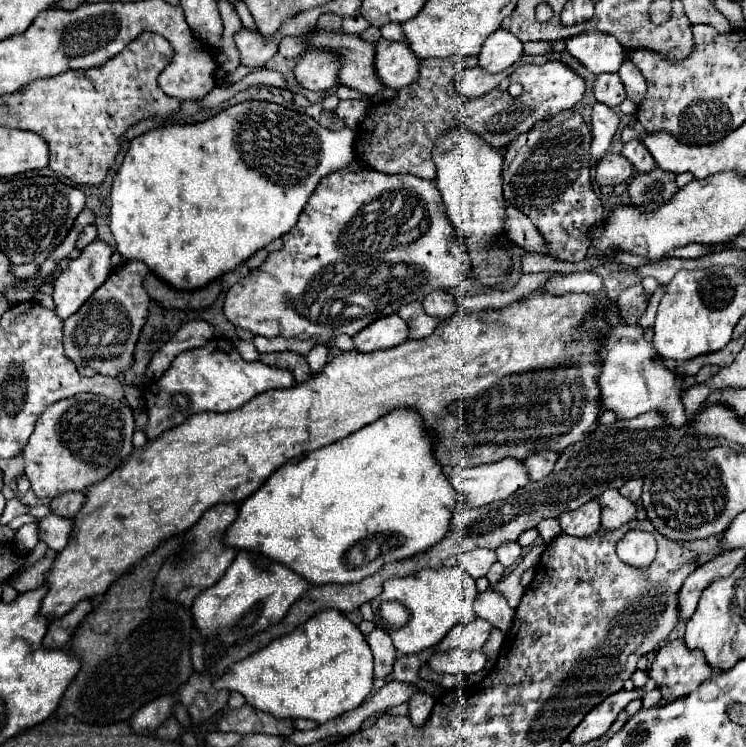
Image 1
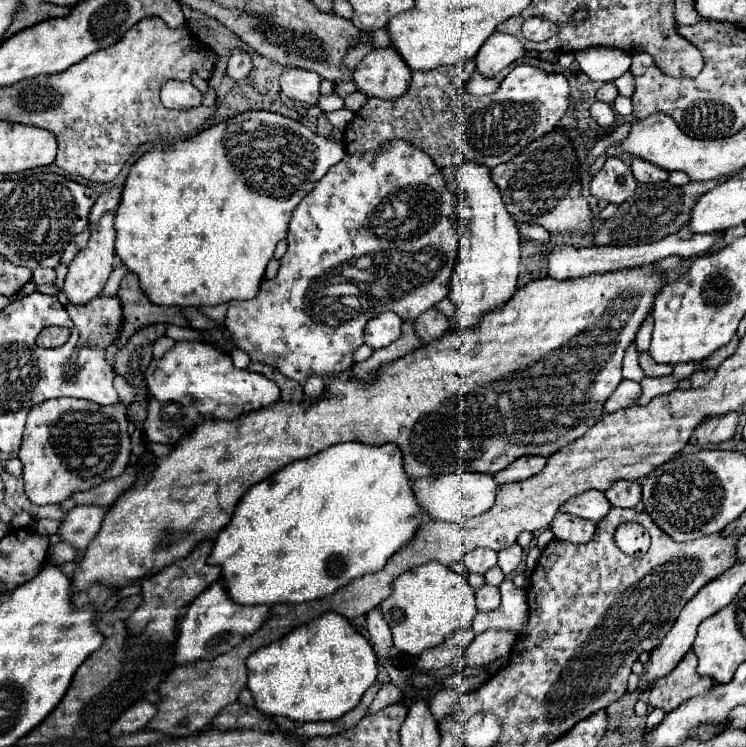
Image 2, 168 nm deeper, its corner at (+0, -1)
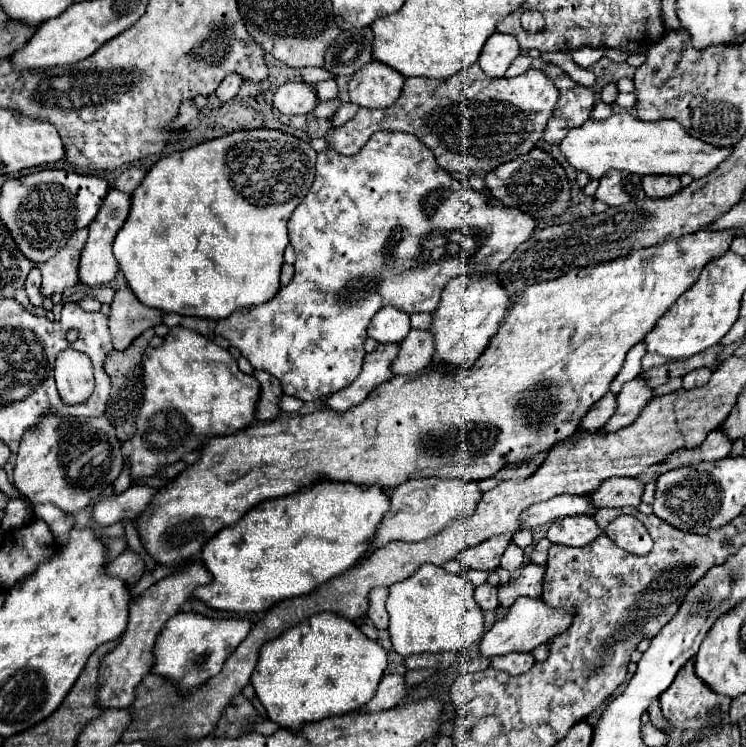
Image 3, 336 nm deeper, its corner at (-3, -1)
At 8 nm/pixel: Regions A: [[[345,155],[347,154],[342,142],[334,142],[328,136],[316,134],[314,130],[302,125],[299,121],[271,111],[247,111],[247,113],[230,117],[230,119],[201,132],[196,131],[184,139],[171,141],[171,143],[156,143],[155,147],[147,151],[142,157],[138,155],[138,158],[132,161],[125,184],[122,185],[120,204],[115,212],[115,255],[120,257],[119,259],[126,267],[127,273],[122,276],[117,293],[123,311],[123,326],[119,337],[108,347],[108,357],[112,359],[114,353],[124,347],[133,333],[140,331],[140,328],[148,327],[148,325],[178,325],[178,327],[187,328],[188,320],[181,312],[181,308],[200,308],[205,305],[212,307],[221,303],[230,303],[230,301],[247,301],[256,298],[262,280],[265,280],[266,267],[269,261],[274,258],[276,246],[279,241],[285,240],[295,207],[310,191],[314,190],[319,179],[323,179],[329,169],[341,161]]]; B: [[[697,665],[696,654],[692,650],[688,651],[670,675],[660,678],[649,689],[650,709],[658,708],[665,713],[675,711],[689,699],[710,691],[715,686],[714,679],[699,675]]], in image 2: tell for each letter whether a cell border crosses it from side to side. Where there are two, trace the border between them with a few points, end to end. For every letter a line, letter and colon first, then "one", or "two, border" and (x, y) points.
A: two, border (127, 271), (130, 270), (136, 276), (142, 292), (152, 303), (180, 308)
B: one

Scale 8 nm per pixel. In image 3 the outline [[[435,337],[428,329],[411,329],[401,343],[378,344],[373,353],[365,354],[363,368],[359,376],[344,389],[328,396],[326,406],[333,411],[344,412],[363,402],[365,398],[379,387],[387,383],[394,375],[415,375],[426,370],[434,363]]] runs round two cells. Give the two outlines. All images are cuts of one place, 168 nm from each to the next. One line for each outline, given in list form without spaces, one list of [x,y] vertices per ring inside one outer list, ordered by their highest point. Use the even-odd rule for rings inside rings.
[[[411,329],[400,343],[399,355],[392,365],[394,375],[415,375],[434,363],[435,337],[428,329]]]
[[[400,343],[378,344],[373,353],[365,354],[359,376],[344,389],[328,396],[326,406],[344,412],[363,402],[371,391],[393,378],[392,365],[399,351]]]

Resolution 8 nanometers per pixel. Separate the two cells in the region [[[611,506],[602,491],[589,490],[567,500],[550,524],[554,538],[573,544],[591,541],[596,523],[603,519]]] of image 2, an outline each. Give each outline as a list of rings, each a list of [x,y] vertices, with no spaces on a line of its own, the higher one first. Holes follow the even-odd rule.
[[[589,490],[568,499],[559,508],[559,512],[568,513],[597,523],[608,514],[610,508],[611,506],[608,504],[604,492]]]
[[[558,512],[552,519],[549,529],[554,538],[560,541],[583,544],[588,543],[594,537],[596,523],[568,513]]]

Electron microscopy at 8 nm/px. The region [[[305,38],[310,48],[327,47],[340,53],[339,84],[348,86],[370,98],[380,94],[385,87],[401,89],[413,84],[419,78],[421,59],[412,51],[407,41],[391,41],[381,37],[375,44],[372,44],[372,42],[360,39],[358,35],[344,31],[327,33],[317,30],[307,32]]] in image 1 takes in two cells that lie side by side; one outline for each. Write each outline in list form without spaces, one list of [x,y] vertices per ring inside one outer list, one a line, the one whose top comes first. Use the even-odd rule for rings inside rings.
[[[313,30],[307,32],[305,38],[310,48],[327,47],[340,53],[339,84],[370,98],[385,89],[384,84],[379,82],[375,69],[376,53],[375,44],[372,42],[344,31],[327,33]]]
[[[381,37],[375,42],[375,53],[375,69],[378,73],[379,82],[384,84],[384,87],[401,89],[418,80],[421,59],[412,51],[407,41],[391,41]]]

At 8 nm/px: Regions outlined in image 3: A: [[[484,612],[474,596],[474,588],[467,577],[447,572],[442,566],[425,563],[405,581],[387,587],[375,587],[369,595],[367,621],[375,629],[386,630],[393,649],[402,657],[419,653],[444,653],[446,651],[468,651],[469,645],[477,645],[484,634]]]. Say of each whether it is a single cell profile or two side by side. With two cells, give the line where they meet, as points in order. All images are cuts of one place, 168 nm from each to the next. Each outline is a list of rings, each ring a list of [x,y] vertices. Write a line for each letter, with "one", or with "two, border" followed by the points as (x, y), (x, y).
A: two, border (388, 588), (385, 599), (388, 628)

